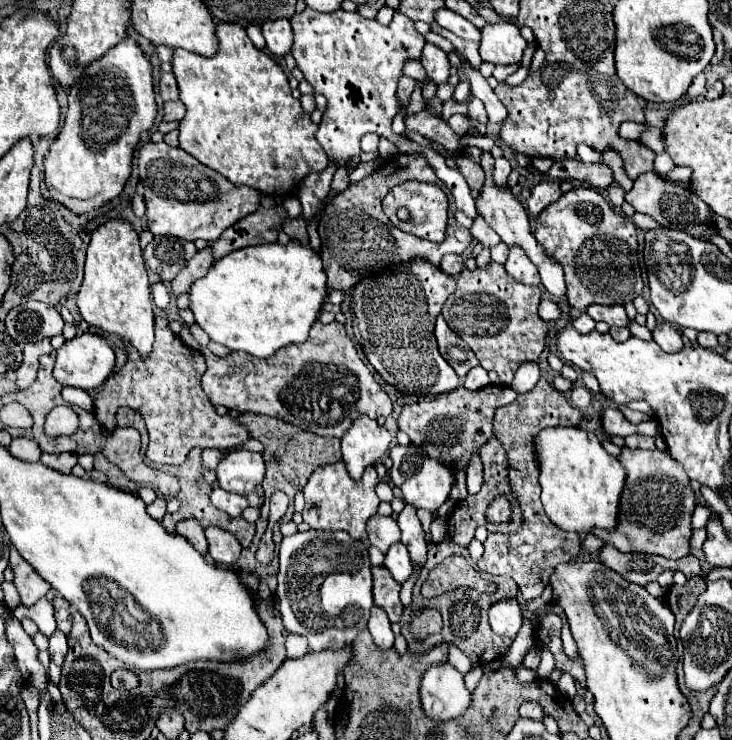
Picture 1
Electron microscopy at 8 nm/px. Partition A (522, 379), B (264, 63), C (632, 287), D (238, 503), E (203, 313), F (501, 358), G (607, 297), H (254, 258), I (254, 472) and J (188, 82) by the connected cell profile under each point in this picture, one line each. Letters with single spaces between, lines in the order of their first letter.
A
B J
C G
D
E H
F
I

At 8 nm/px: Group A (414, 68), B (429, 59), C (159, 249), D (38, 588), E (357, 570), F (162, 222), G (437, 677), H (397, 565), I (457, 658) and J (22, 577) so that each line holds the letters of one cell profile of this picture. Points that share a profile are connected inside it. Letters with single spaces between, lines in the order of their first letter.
A
B
C
D J
E
F
G
H
I

